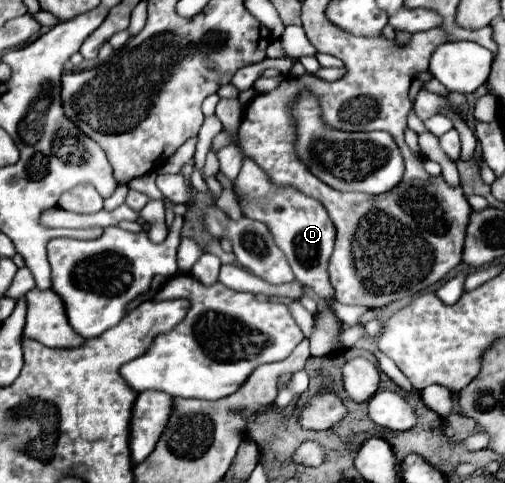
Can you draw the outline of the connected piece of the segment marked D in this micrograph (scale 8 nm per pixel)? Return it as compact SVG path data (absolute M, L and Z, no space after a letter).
M249 158L243 160L243 168L241 168L237 180L233 182L233 192L237 196L243 216L247 216L251 220L259 220L269 228L275 244L283 250L295 278L303 286L313 288L313 292L319 298L333 300L335 292L327 278L327 262L329 262L329 256L331 256L333 244L335 244L335 226L333 226L325 206L319 200L305 196L297 188L277 186Z

